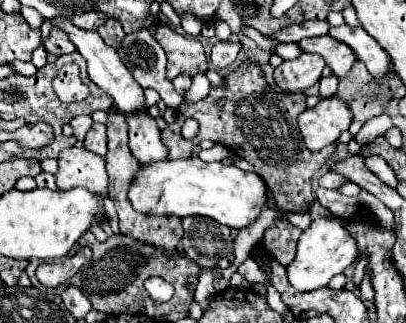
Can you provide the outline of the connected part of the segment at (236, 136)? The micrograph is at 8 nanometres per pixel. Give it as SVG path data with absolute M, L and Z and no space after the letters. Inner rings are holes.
M243 62L241 68L225 76L225 88L211 88L205 100L191 104L187 108L181 106L175 122L161 132L161 140L169 148L169 158L189 158L193 146L201 140L219 142L223 146L229 144L239 158L253 164L255 172L259 172L269 182L267 186L273 188L277 206L289 212L301 212L303 208L309 208L307 188L311 176L327 158L331 158L337 146L333 144L321 152L309 152L305 148L297 126L297 116L307 108L305 98L305 94L287 94L271 90L259 66L253 62ZM219 98L225 98L223 108L215 106ZM187 118L199 122L199 132L193 140L185 140L181 136L181 126Z

